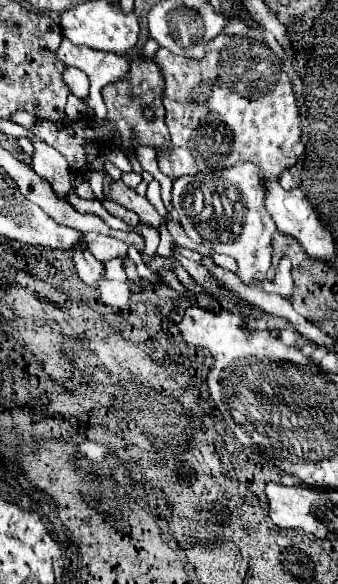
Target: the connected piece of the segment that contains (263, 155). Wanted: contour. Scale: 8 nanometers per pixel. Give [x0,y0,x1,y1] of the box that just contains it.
[153,17,301,177]

